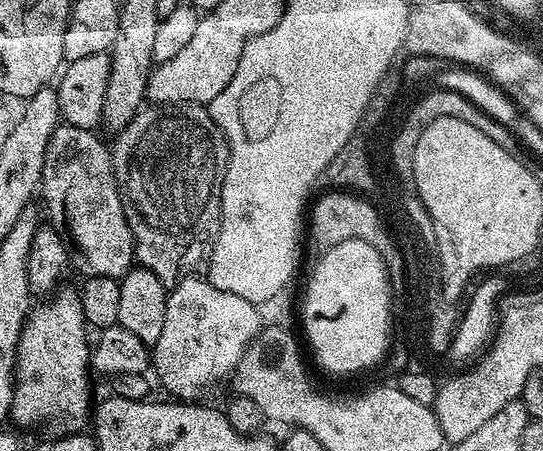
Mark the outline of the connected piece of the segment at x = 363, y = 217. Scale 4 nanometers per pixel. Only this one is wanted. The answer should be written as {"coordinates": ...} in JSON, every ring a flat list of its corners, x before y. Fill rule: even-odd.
{"coordinates":[[334,192,338,194,322,194,318,199,313,199,312,205,308,210,308,226,314,233,316,241,322,245,322,248,329,248,340,244,344,240,364,240,380,252,380,256,386,265,386,274,390,278,391,291,398,292,407,288,408,279,406,272,406,263,404,261,403,251,396,243,390,239,390,234,386,231,386,226,382,223,382,218,377,209,369,206,371,203,365,197,359,196,354,192],[315,201,315,202,314,202],[314,206,314,207,313,207],[378,214,380,215,378,215]]}

